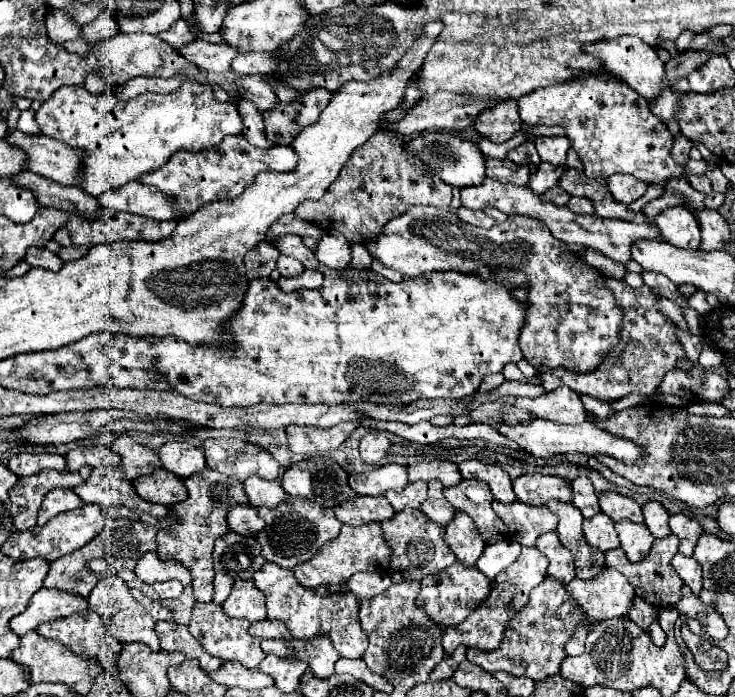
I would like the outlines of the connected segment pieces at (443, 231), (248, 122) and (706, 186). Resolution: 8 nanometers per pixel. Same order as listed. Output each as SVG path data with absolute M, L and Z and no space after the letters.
M412 206L402 216L396 216L384 224L382 234L366 244L372 258L380 260L386 268L398 270L406 276L424 276L430 272L456 270L462 274L482 274L484 280L500 280L506 288L528 288L528 308L524 324L520 328L520 350L524 358L538 370L546 372L552 368L566 368L578 374L594 372L604 356L616 346L622 328L622 308L618 306L612 290L606 288L602 276L592 270L574 252L562 250L560 240L556 240L542 222L526 216L508 216L506 222L492 226L490 230L466 224L454 212L440 212L432 206Z
M240 98L238 110L240 110L242 122L244 122L242 136L252 146L258 146L258 148L272 148L272 146L276 146L276 144L272 144L272 142L266 140L266 136L264 136L264 118L262 118L262 114L258 112L258 108L252 102Z
M688 176L688 182L694 190L702 192L702 194L710 194L712 192L712 186L710 186L710 180L706 176Z

